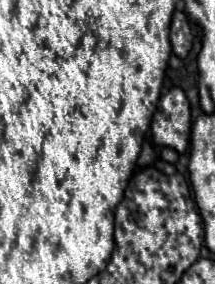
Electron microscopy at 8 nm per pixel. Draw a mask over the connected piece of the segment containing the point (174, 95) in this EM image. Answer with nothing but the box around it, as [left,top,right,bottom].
[151,87,191,153]

